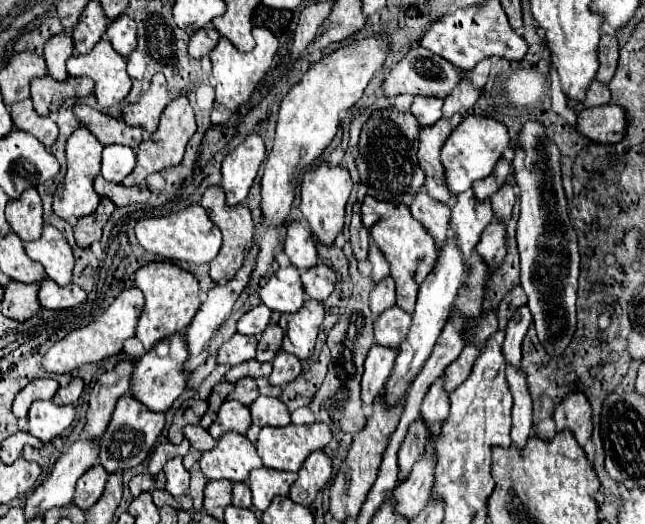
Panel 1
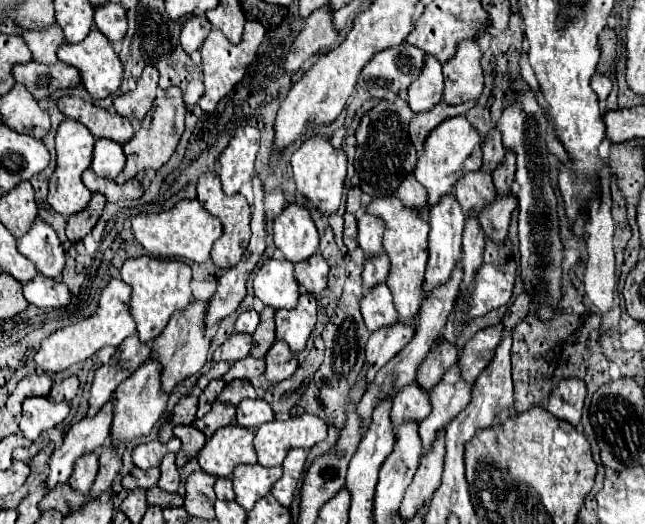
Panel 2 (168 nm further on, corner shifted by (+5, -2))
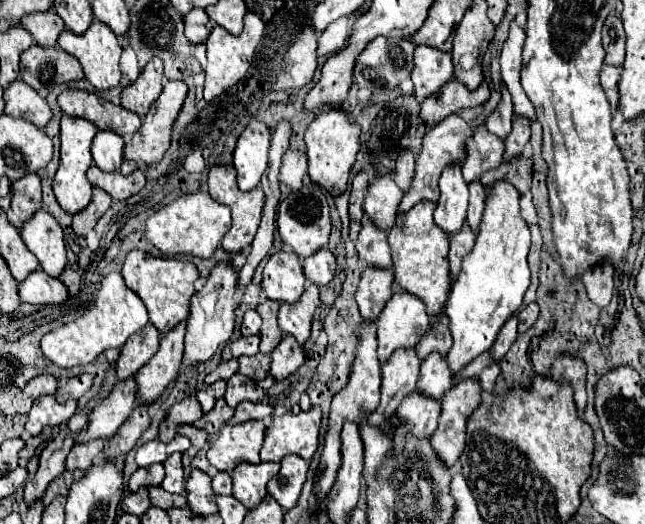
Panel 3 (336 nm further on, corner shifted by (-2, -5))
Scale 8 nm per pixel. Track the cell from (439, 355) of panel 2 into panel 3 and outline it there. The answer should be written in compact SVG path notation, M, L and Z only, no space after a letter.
M439 314L431 320L431 330L419 340L419 346L415 346L415 352L419 360L427 358L431 352L439 352L443 358L447 358L447 350L451 350L453 338L449 330L449 320L445 314Z

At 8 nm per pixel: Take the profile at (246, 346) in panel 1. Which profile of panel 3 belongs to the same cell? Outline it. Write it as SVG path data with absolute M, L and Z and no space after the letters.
M239 336L237 340L231 340L225 348L221 358L223 360L231 360L231 358L239 358L239 356L253 356L259 352L259 336Z

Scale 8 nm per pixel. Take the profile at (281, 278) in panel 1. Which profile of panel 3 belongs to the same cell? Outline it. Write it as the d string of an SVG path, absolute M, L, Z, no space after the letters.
M277 252L269 258L263 270L261 288L269 300L275 302L297 302L303 294L303 268L299 264L299 256L293 252Z

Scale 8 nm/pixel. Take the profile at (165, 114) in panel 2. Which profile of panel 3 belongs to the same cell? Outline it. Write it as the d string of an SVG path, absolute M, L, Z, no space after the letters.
M167 80L165 82L161 96L155 100L149 114L143 118L143 126L133 136L127 138L125 152L123 152L123 166L119 170L123 176L133 174L139 168L161 162L161 158L165 156L165 152L171 146L171 130L173 130L173 124L175 124L181 108L183 108L185 98L187 98L187 84L185 82L181 82L181 80Z

